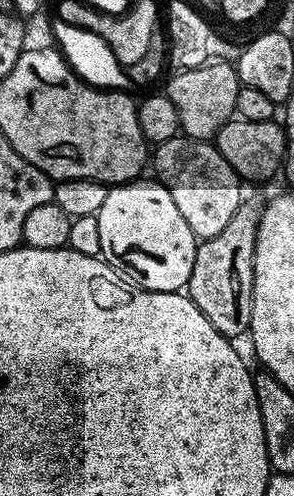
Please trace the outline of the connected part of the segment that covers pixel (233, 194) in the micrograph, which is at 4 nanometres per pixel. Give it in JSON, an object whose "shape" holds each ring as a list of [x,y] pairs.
{"shape":[[[178,136],[165,143],[154,146],[153,165],[158,184],[168,189],[182,218],[199,239],[218,235],[233,219],[239,202],[243,200],[244,190],[239,190],[241,178],[229,167],[214,144],[206,141],[193,141],[189,137]]]}

